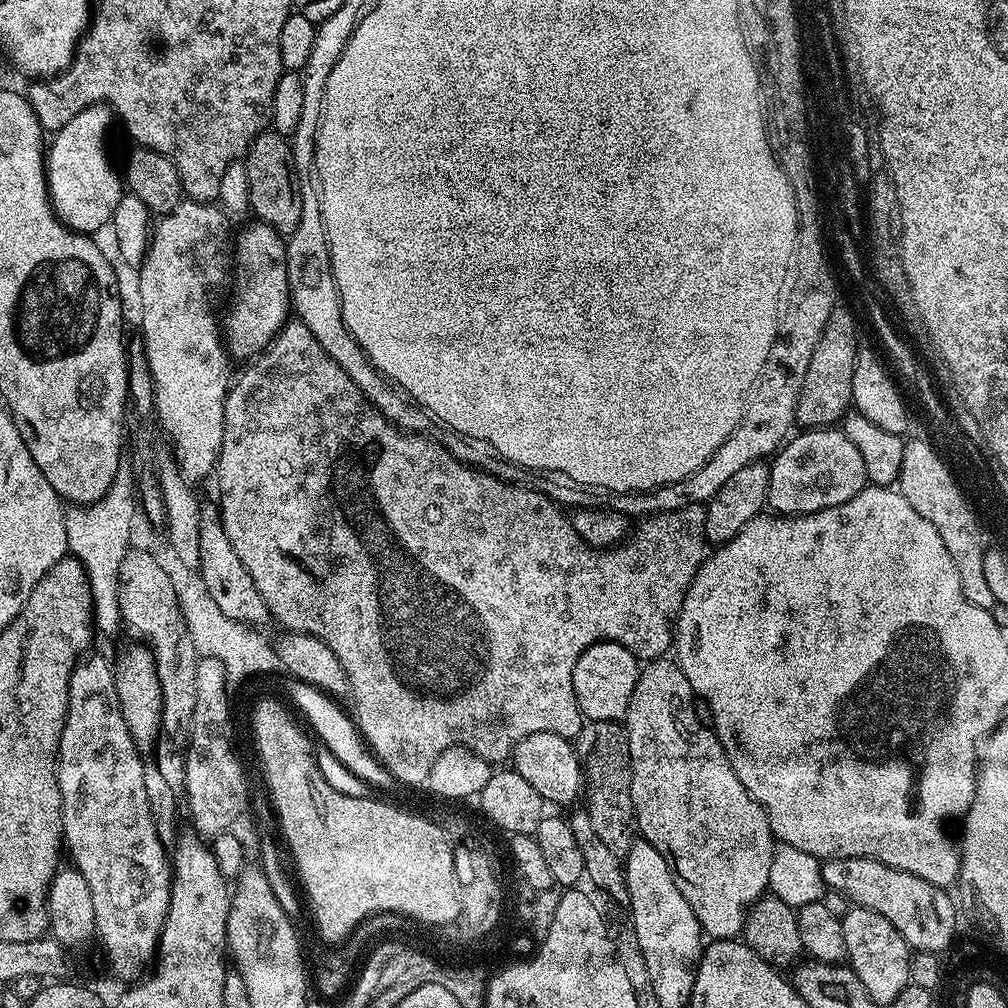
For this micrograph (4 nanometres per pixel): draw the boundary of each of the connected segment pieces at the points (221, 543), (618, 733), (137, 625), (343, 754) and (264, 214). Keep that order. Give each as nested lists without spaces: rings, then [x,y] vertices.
[[[201,507],[200,525],[198,526],[198,558],[199,573],[206,590],[210,590],[210,598],[222,609],[222,614],[234,622],[245,626],[269,623],[268,607],[258,594],[258,586],[254,586],[254,578],[246,574],[246,566],[242,566],[242,558],[234,554],[234,546],[226,538],[226,532],[220,521],[220,513],[215,507]]]
[[[613,720],[587,721],[580,730],[574,742],[577,756],[580,759],[581,768],[584,772],[584,800],[586,810],[590,814],[590,822],[594,822],[594,830],[598,830],[598,835],[602,837],[604,843],[618,857],[625,857],[630,850],[630,846],[638,839],[638,829],[636,826],[636,811],[632,796],[632,769],[629,762],[629,742],[625,727]]]
[[[133,547],[122,558],[122,564],[118,566],[118,606],[120,607],[120,618],[123,627],[128,628],[133,641],[139,642],[152,651],[152,657],[156,660],[156,670],[158,672],[158,682],[162,692],[162,724],[165,729],[172,728],[175,724],[187,725],[194,710],[195,700],[195,668],[192,660],[188,661],[184,657],[184,652],[180,647],[185,647],[186,633],[184,630],[184,619],[178,606],[178,598],[174,594],[174,586],[170,578],[164,575],[159,559],[155,555],[151,556],[142,549]]]
[[[300,681],[288,682],[288,694],[291,700],[298,706],[299,710],[308,718],[309,724],[314,728],[319,738],[330,750],[331,754],[343,764],[343,766],[356,777],[366,783],[388,790],[395,787],[396,781],[379,760],[372,755],[363,742],[363,737],[355,725],[355,721],[337,705],[339,704],[333,697],[324,693],[312,684]]]
[[[265,130],[254,138],[254,142],[248,147],[243,157],[244,180],[248,183],[248,204],[257,221],[268,224],[282,237],[290,237],[294,230],[298,230],[298,218],[302,214],[302,194],[300,193],[300,176],[294,166],[294,154],[289,137],[279,136],[274,130]]]

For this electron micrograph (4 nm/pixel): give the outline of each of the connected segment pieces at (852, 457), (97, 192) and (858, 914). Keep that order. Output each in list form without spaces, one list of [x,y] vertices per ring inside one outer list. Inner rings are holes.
[[[839,427],[809,428],[799,434],[801,436],[793,435],[775,453],[768,469],[767,507],[773,513],[808,516],[812,512],[838,506],[865,488],[868,475],[862,454],[858,454],[858,446],[854,446]]]
[[[106,104],[84,108],[51,137],[46,148],[48,195],[52,197],[52,208],[56,217],[76,232],[96,234],[103,224],[105,227],[122,195],[122,176],[118,168],[116,173],[108,153],[112,120],[114,124],[114,113]]]
[[[849,907],[842,919],[848,947],[847,963],[852,972],[858,974],[858,982],[866,986],[866,994],[870,994],[873,1005],[891,1006],[894,998],[898,998],[898,994],[902,994],[910,982],[910,949],[907,942],[886,918],[882,918],[882,914],[869,908]]]

